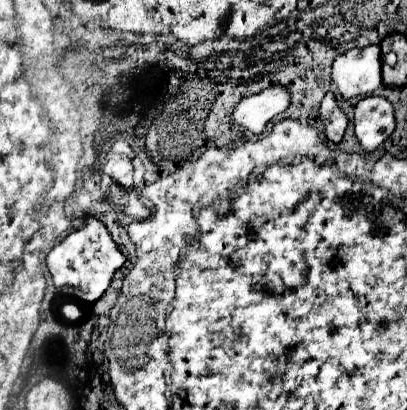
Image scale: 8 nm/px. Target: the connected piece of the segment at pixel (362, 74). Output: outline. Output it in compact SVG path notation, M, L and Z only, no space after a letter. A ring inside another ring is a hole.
M367 46L367 48L353 48L333 62L333 84L339 88L343 100L351 100L355 96L365 96L377 90L381 82L381 50L379 46Z

